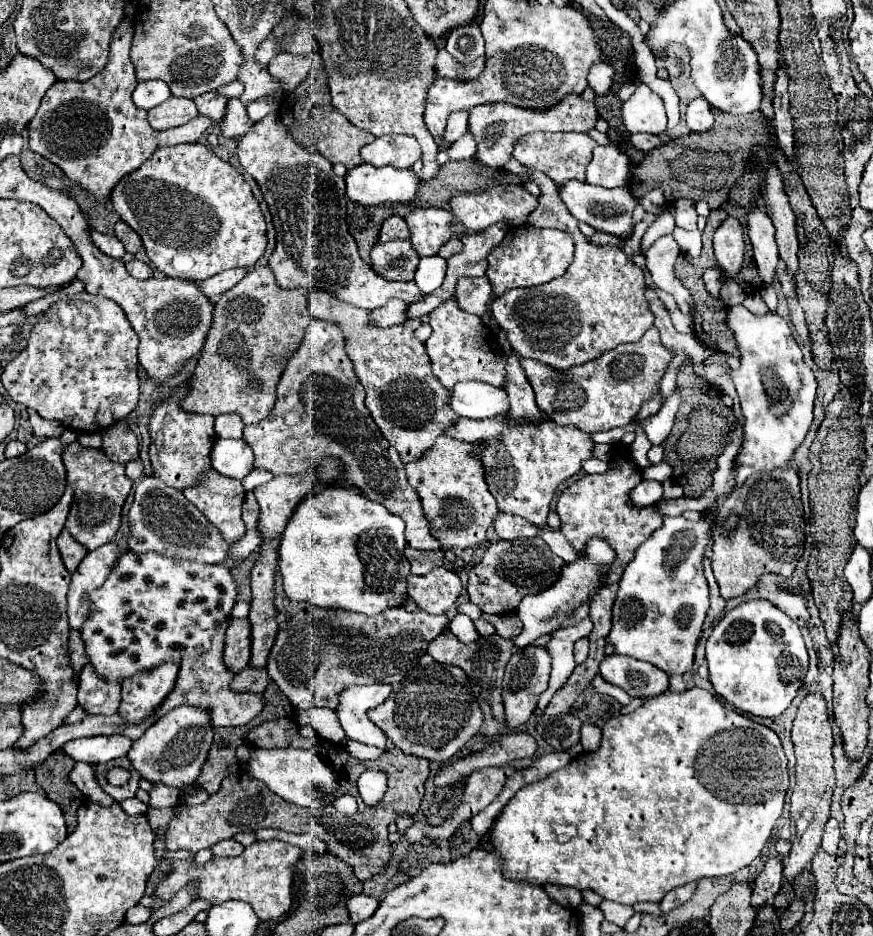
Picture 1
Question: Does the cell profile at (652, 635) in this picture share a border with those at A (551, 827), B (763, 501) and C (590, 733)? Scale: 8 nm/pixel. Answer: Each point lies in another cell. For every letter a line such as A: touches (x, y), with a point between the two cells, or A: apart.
A: touches (645, 661)
B: touches (711, 536)
C: apart

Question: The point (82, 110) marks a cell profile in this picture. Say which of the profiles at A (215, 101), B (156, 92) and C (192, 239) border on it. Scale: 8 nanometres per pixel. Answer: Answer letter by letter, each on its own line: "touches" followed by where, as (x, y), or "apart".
A: touches (207, 117)
B: touches (133, 99)
C: touches (147, 159)

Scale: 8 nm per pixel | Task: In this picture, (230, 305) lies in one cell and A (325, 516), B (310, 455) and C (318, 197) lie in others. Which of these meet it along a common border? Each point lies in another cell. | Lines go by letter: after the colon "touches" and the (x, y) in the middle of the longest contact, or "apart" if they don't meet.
A: apart
B: touches (280, 377)
C: touches (281, 285)

